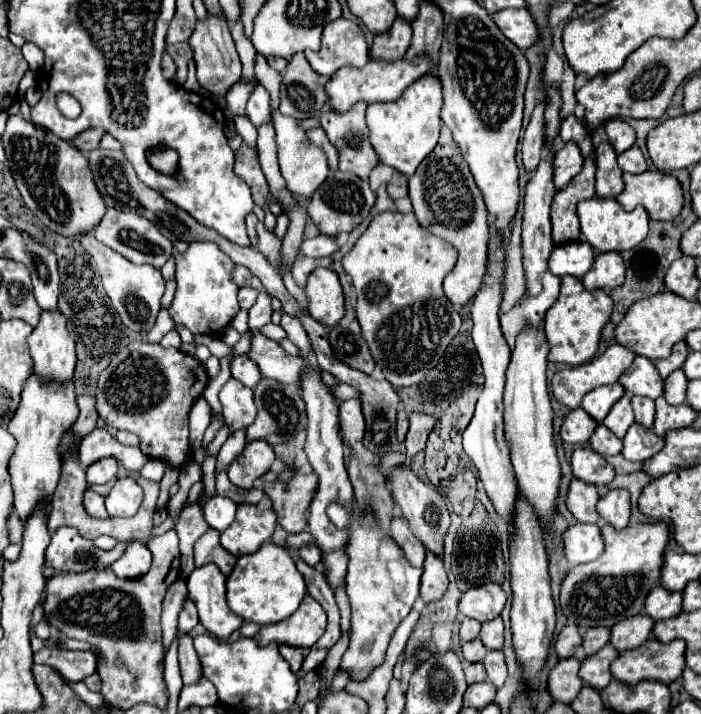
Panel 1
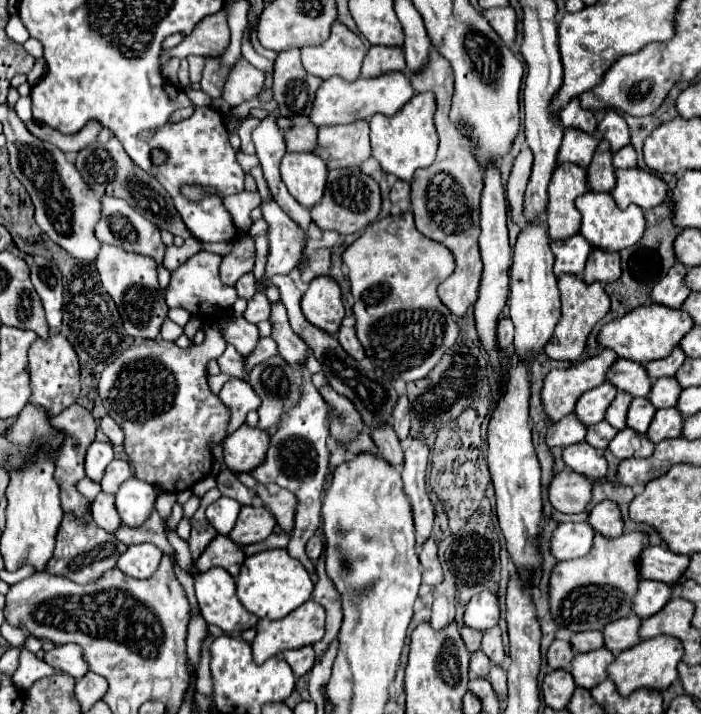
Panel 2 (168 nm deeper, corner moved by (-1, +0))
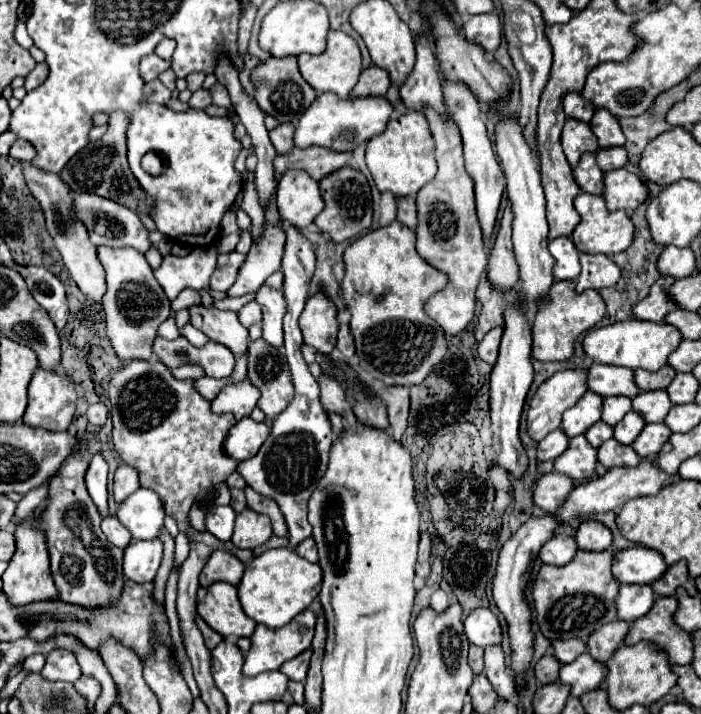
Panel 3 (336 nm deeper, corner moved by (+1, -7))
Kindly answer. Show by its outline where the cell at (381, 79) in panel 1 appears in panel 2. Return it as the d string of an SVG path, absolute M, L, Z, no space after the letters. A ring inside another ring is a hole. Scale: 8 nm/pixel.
M402 71L384 73L384 77L358 77L356 81L342 81L342 77L330 77L326 79L314 99L314 107L310 113L310 121L316 127L322 125L346 125L356 121L356 117L370 119L374 113L394 115L406 101L414 97L414 89L410 85L410 79Z

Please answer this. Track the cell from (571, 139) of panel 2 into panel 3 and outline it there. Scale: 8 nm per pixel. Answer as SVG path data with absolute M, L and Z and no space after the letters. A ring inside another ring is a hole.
M568 118L562 130L562 148L570 166L576 166L582 152L596 152L598 140L588 124Z

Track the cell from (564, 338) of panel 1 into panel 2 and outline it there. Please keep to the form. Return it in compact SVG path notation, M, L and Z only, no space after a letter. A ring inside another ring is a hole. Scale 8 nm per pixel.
M562 275L558 279L558 289L560 289L560 301L562 301L562 317L554 329L552 341L546 345L544 351L550 359L578 361L586 349L586 341L592 327L610 311L610 299L602 283L586 285L580 277L574 277L574 275Z

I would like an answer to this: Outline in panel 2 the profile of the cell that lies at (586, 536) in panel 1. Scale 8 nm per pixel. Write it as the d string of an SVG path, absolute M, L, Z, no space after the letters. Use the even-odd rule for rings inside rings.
M560 523L552 535L550 547L558 561L570 561L590 553L594 529L590 523Z

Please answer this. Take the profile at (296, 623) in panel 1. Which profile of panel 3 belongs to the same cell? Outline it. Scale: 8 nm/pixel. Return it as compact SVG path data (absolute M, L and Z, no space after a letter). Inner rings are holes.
M304 610L300 612L300 616L292 618L286 626L282 628L268 628L258 624L254 634L252 634L252 646L250 652L244 658L244 676L256 676L260 672L268 672L268 670L278 670L286 660L302 654L306 648L310 648L312 638L314 638L314 626L316 626L316 614L312 610Z

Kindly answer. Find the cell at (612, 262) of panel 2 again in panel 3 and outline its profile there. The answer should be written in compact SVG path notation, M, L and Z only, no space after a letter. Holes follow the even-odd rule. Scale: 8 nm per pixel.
M580 254L582 272L576 280L576 292L584 292L588 288L600 290L606 286L614 286L620 278L620 268L608 256L590 256Z

